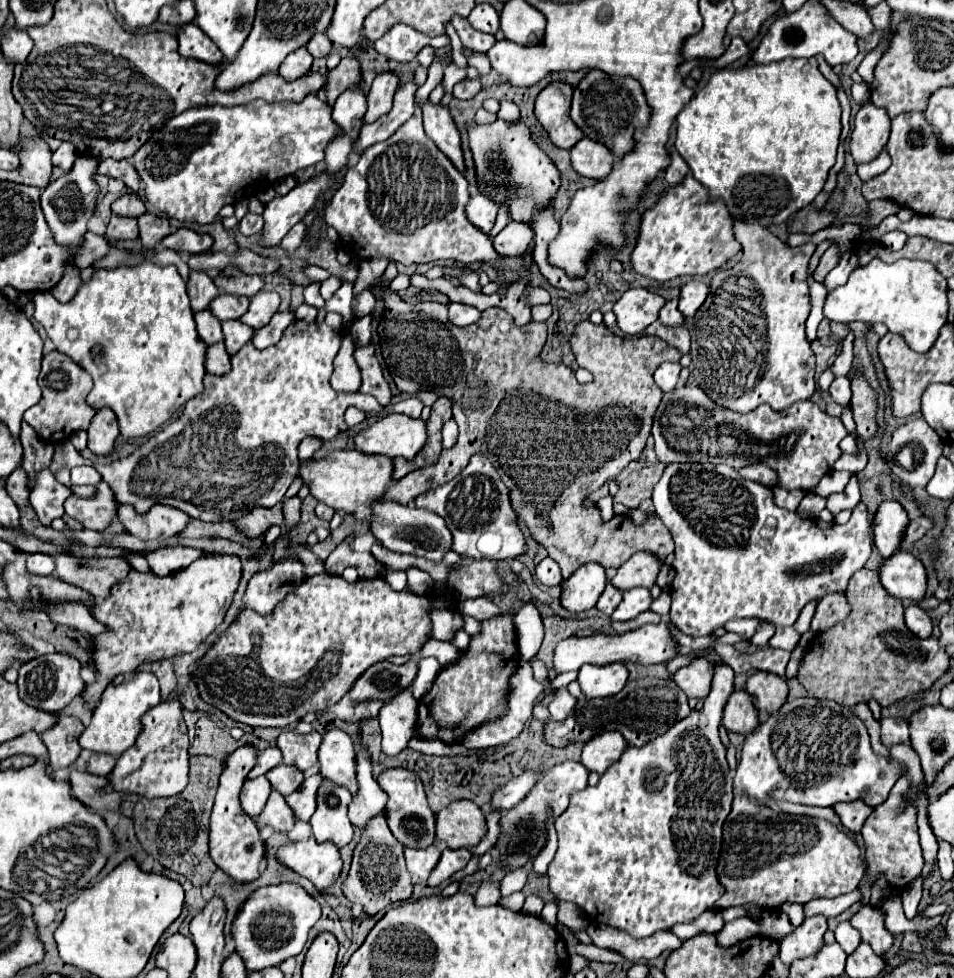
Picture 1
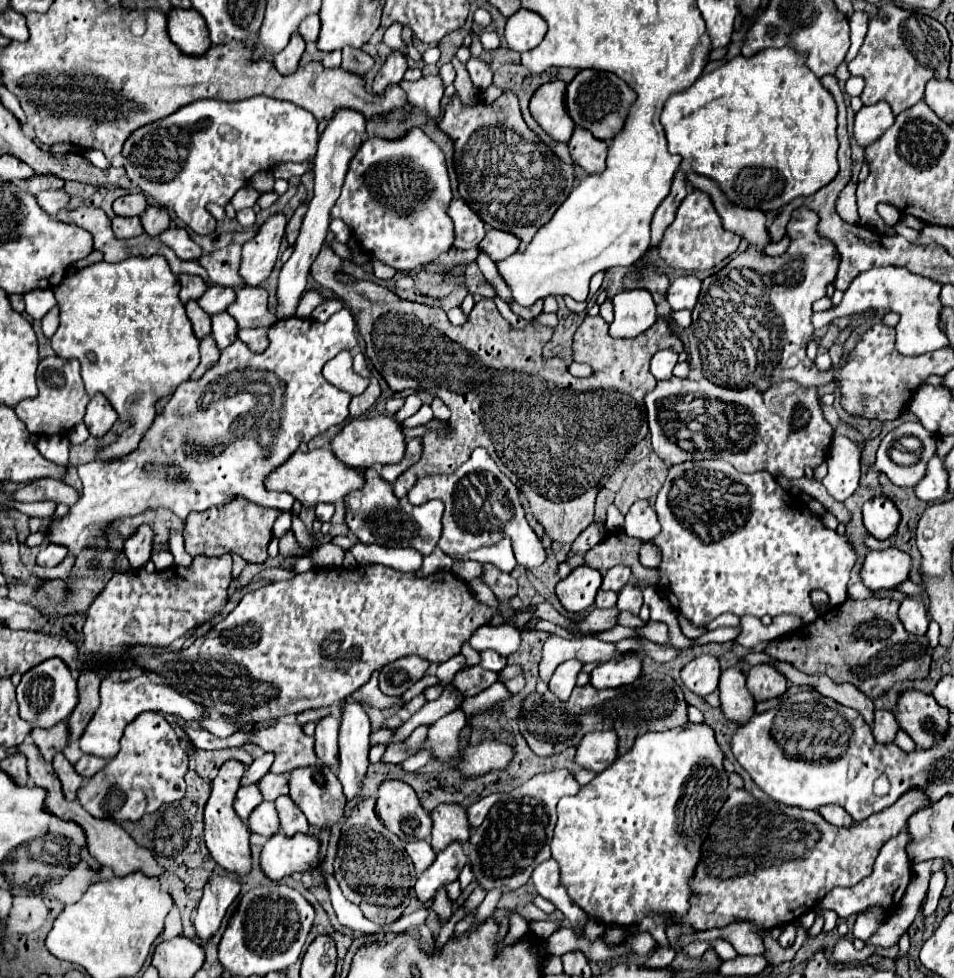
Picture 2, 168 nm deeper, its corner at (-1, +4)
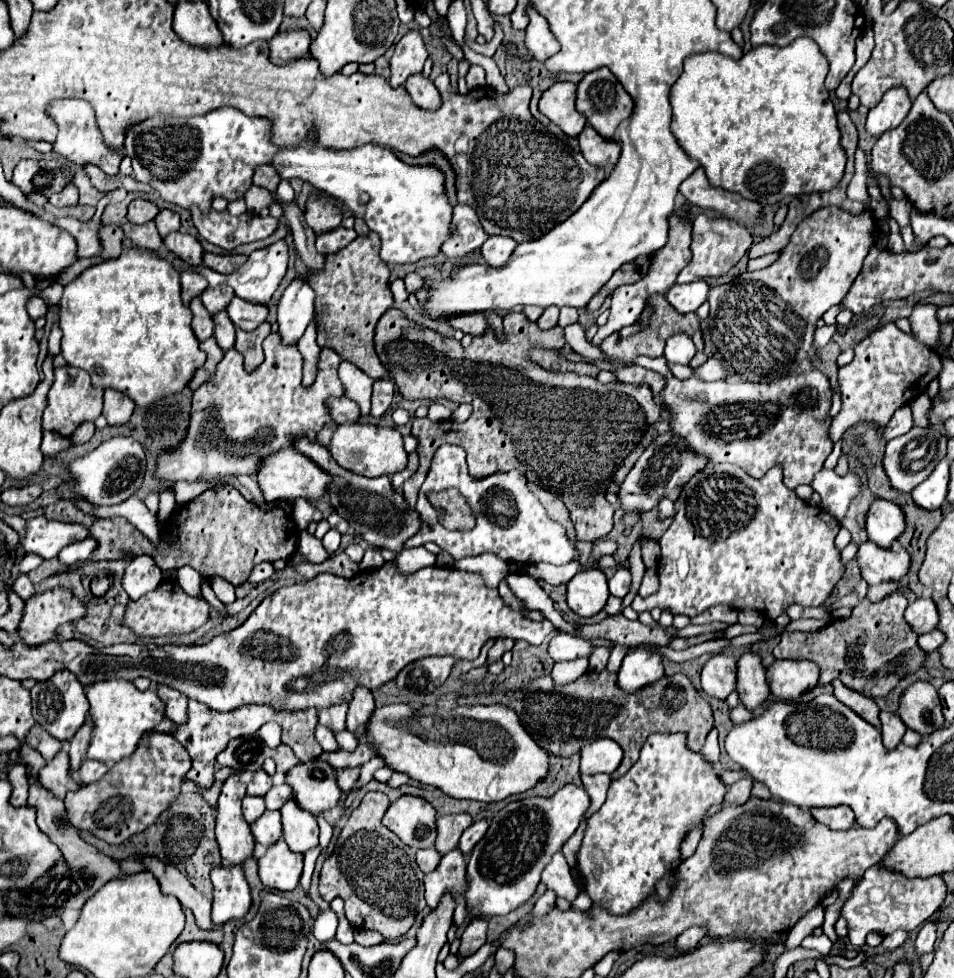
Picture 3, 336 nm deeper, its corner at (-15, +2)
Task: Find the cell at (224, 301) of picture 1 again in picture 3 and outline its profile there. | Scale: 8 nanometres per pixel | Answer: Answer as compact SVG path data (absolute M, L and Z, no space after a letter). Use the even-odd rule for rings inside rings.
M220 284L218 288L208 288L208 290L204 290L204 292L202 292L202 302L204 302L204 306L206 306L206 310L208 310L210 314L216 314L216 312L226 310L228 304L230 304L230 300L232 300L234 296L236 296L236 294L234 294L232 288L228 288L226 284Z

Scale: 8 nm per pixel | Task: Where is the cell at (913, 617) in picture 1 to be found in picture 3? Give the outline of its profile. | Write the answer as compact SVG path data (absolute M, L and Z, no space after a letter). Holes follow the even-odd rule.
M918 598L914 600L906 612L904 612L906 622L912 626L912 630L916 634L926 634L936 630L938 626L938 612L936 612L936 604L930 598Z

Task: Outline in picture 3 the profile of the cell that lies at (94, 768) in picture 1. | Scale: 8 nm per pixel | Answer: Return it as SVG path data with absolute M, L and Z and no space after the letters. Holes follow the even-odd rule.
M84 760L84 764L78 770L78 778L82 784L92 784L92 782L98 782L106 772L108 772L108 766L104 762Z

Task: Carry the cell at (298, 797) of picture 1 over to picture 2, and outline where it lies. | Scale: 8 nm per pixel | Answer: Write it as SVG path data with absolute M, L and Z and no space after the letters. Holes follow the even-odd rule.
M280 796L280 798L276 798L274 804L278 810L282 834L294 836L294 834L306 834L308 832L306 816L302 814L302 810L298 810L298 806L290 800L290 796Z

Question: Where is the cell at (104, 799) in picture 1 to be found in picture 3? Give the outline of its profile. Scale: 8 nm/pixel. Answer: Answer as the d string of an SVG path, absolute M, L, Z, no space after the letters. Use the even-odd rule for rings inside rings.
M60 750L54 756L54 760L50 760L40 770L40 782L42 782L44 788L48 788L60 800L64 800L68 792L82 788L82 784L72 778L70 760L68 760L68 752L66 750Z

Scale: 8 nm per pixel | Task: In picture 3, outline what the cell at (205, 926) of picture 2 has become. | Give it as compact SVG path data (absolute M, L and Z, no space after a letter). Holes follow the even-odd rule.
M218 866L210 878L214 884L212 924L224 926L228 920L244 918L252 906L252 896L242 866Z

